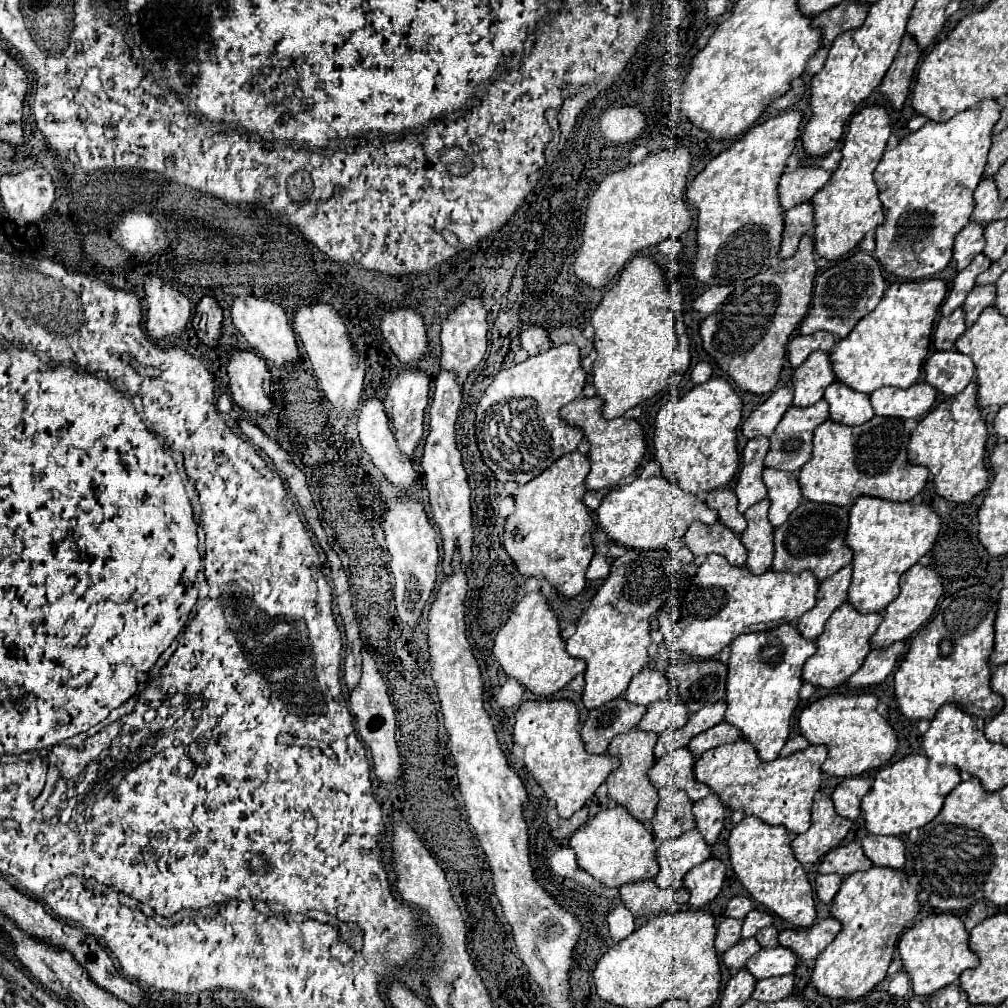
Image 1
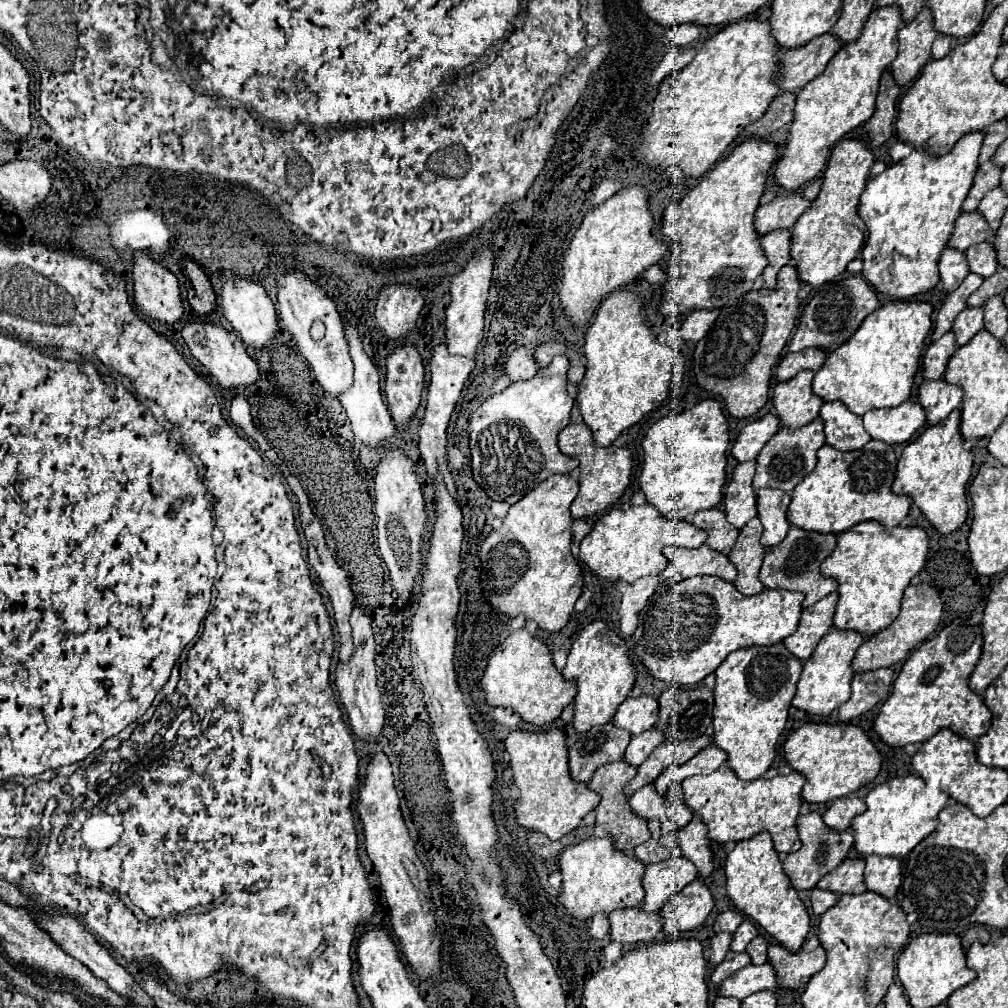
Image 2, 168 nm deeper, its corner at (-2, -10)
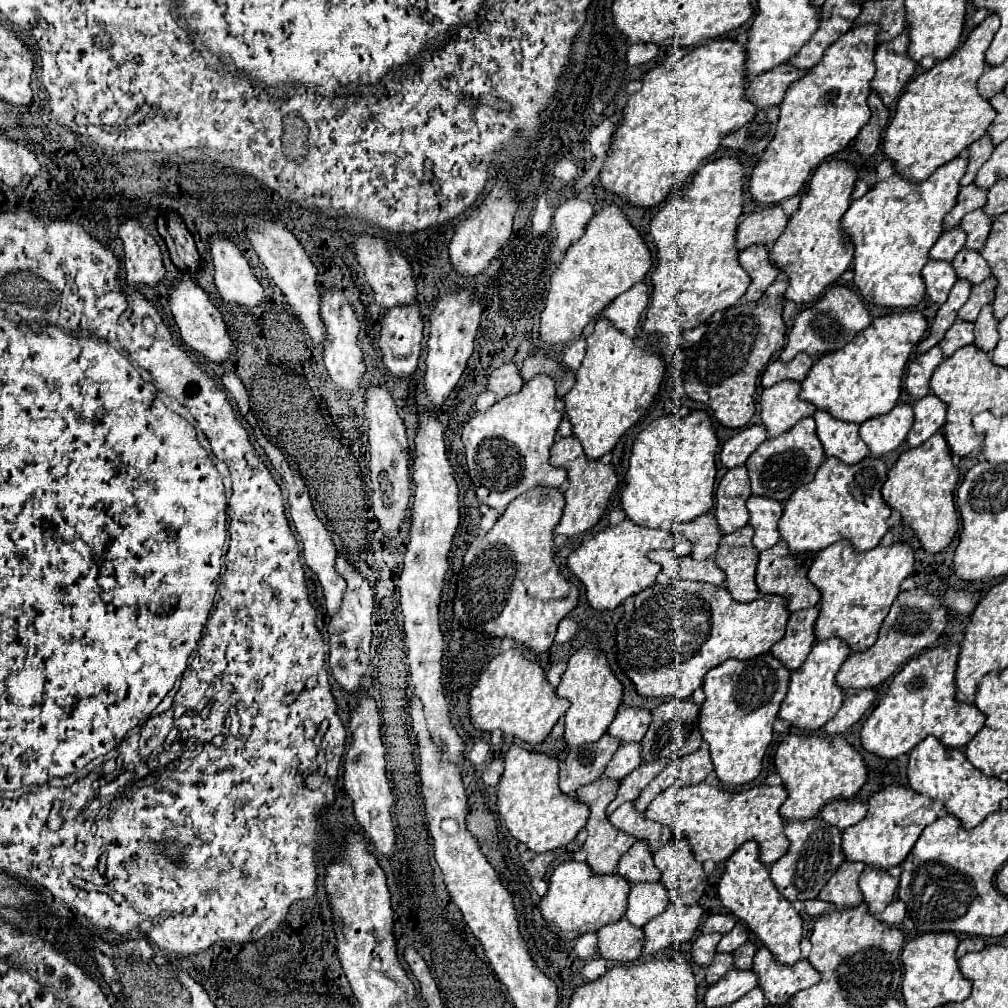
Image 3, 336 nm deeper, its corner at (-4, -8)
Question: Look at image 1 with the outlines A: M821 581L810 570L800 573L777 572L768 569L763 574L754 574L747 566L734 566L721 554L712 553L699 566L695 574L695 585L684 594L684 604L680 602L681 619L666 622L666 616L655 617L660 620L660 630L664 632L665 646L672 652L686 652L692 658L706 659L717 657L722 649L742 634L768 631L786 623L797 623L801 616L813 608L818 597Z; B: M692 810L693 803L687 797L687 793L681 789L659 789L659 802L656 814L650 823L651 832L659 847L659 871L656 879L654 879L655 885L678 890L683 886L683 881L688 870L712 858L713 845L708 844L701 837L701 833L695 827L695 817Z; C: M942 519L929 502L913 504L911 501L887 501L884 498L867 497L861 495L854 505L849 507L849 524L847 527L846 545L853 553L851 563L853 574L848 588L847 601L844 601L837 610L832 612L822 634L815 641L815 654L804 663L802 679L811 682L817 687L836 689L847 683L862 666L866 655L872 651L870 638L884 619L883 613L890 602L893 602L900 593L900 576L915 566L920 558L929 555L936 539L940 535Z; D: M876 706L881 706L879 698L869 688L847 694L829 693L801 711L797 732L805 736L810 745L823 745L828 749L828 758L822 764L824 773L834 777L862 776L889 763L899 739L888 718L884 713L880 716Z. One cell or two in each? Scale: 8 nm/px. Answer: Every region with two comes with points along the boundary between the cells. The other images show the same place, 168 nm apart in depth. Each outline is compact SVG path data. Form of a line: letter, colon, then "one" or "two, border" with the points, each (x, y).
A: one
B: two, border (694, 828), (688, 829), (678, 837), (665, 839), (658, 846)
C: two, border (846, 601), (864, 613), (872, 611), (882, 613)
D: one

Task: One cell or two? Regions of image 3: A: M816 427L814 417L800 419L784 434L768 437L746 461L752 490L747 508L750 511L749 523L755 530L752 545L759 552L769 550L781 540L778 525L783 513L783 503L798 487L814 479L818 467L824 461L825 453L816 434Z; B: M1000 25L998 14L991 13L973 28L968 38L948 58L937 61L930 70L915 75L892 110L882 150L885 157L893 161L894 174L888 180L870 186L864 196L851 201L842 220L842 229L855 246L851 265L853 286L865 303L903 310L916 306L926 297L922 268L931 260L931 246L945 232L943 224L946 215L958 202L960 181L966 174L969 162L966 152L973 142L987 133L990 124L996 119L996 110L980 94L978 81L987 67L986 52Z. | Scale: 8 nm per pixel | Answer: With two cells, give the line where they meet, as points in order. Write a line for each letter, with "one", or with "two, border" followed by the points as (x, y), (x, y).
A: two, border (752, 495), (766, 495), (776, 498), (782, 503)
B: two, border (965, 154), (957, 155), (946, 161), (927, 177), (917, 182), (911, 181), (895, 171)

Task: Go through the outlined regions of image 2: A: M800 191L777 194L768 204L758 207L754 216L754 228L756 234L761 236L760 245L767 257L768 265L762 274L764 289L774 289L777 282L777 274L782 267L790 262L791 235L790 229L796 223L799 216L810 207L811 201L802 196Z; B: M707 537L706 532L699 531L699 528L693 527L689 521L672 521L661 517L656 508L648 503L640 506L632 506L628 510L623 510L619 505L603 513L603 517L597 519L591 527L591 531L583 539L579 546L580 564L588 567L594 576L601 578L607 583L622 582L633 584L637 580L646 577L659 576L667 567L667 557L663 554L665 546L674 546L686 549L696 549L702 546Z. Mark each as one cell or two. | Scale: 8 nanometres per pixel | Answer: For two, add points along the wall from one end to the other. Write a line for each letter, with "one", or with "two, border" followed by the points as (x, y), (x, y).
A: two, border (789, 229), (775, 229), (761, 236)
B: one

